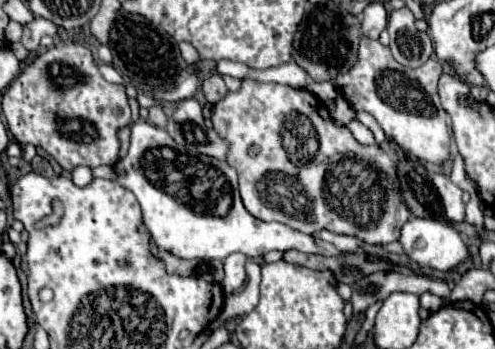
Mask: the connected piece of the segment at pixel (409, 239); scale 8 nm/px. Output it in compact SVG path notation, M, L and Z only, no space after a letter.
M411 217L403 229L401 229L401 237L399 237L405 253L409 255L411 261L419 263L421 267L431 267L437 271L449 271L453 267L457 267L461 261L467 259L469 251L467 245L463 243L459 231L449 225L449 223L439 223L435 219L421 219L421 217Z

